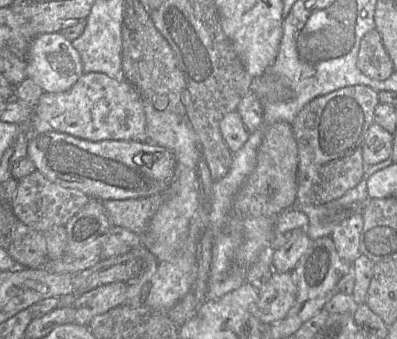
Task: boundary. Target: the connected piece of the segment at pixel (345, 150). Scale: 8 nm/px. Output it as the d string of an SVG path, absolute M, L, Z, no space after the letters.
M365 85L348 86L306 104L291 124L298 147L297 201L302 205L319 206L336 201L357 186L363 178L365 164L362 158L363 143L374 122L374 111L380 103L377 91Z

